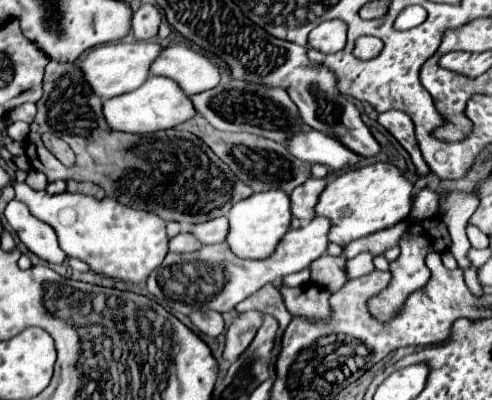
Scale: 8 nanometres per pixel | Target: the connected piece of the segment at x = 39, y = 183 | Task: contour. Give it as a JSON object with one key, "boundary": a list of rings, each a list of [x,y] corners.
{"boundary":[[[29,170],[25,182],[27,182],[33,190],[45,190],[45,186],[47,186],[45,174],[43,174],[43,172],[37,172],[37,170]]]}

